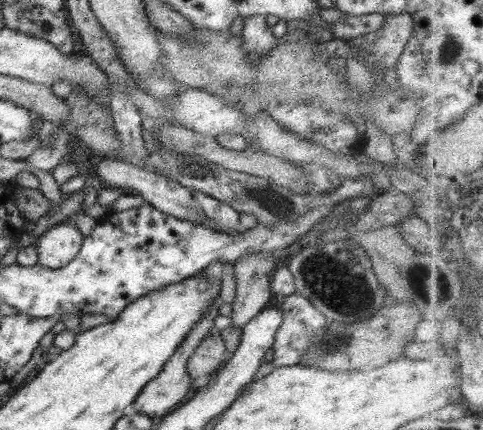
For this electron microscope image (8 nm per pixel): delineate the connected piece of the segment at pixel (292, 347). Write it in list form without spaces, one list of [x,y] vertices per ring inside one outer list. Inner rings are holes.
[[[299,292],[286,296],[279,310],[283,320],[274,335],[272,365],[293,366],[328,320]]]

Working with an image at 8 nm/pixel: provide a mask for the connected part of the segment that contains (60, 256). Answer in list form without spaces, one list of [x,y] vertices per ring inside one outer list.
[[[61,221],[35,240],[37,265],[51,270],[63,268],[79,251],[83,236],[77,226]]]

